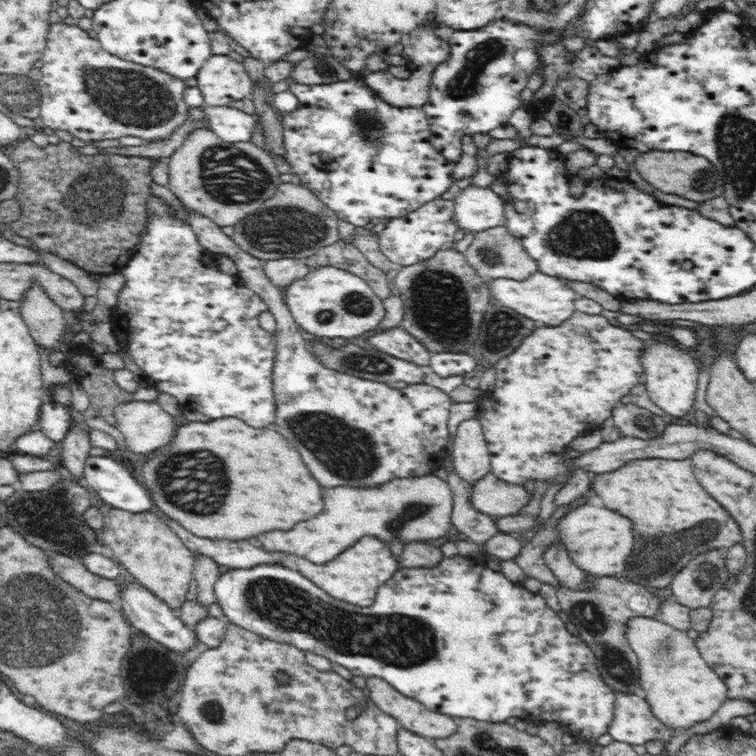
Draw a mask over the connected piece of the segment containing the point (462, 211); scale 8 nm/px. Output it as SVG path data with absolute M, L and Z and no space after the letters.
M469 185L454 198L454 221L464 232L482 232L504 224L503 200L491 189Z

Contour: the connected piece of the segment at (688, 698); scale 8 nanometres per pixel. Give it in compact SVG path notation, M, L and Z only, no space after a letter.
M631 618L626 637L639 664L639 685L653 715L678 731L708 720L727 699L727 686L700 654L698 644L686 631L657 618Z

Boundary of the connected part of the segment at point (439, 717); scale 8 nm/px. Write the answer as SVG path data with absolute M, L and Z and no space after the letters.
M368 677L366 686L373 703L392 715L406 730L433 740L450 737L458 729L458 722L454 722L453 717L431 711L382 678Z

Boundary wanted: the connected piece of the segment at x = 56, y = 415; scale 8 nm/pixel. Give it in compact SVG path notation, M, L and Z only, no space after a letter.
M44 402L40 414L40 431L56 444L60 444L73 430L73 417L70 409L60 403Z

